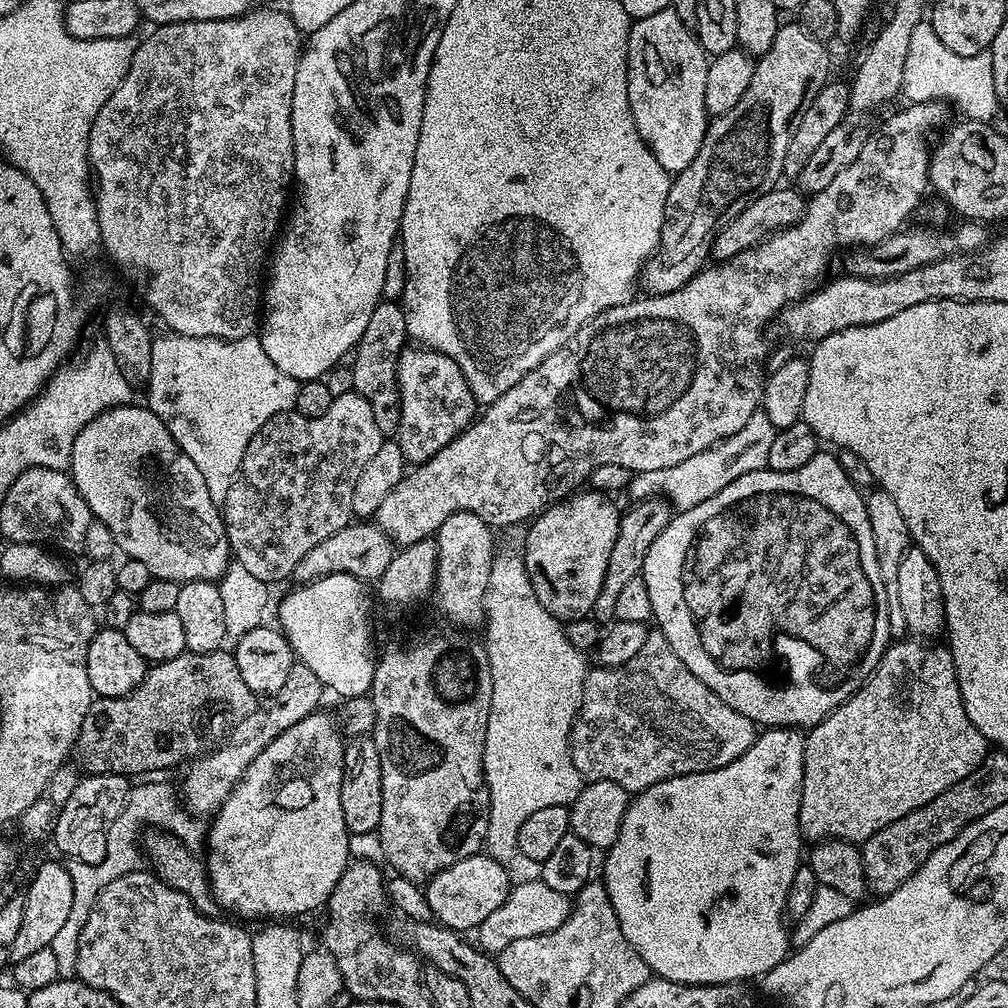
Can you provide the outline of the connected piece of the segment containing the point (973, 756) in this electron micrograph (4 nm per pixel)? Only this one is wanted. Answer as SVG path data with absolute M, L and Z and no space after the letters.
M900 638L889 643L888 649L882 654L878 666L870 674L870 678L863 684L849 700L838 706L821 723L816 724L807 733L804 742L804 785L800 799L800 835L805 841L819 842L822 840L847 840L849 844L859 845L868 840L882 826L890 826L890 822L898 822L906 814L916 808L926 806L942 790L950 790L950 786L966 778L987 758L990 751L990 741L970 722L966 714L966 706L962 702L962 694L956 677L956 667L952 661L952 653L947 647L932 648L931 643L921 642L915 638Z

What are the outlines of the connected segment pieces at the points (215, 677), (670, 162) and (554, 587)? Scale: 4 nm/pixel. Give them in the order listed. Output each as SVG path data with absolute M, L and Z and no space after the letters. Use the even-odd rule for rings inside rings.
M185 650L178 654L178 658L153 663L145 671L142 683L129 696L93 699L82 722L80 736L76 739L75 751L80 752L79 767L93 776L144 778L147 772L164 772L175 764L183 765L217 747L235 724L242 723L248 715L251 717L257 711L256 704L258 697L250 690L250 686L246 686L231 651L198 654Z
M666 7L658 14L650 14L646 18L635 21L628 39L628 97L630 110L634 114L634 126L638 126L638 134L646 142L646 146L658 158L658 166L662 166L670 174L686 170L690 162L694 162L694 154L702 146L702 138L706 134L710 117L706 110L706 70L709 57L696 40L693 29L687 28L673 12Z
M595 490L577 491L575 494L563 499L557 500L556 503L544 509L539 516L535 517L527 525L528 537L522 543L522 555L524 557L524 565L526 566L526 574L530 578L530 586L534 586L534 594L538 598L538 602L542 602L542 606L546 606L548 615L556 617L557 621L567 622L569 620L577 620L583 616L589 615L594 606L594 598L598 598L598 590L602 590L602 578L606 578L606 562L610 562L610 550L614 550L614 538L618 538L618 526L622 515L621 509L616 509L615 499L609 498L605 493Z

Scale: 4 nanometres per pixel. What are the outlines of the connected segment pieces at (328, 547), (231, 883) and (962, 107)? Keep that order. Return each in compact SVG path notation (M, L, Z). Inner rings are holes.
M353 522L338 530L338 534L330 534L330 538L318 542L314 550L309 550L306 558L302 558L302 562L298 562L293 570L291 579L296 580L297 585L309 584L323 576L345 572L365 582L376 582L386 566L390 566L393 555L392 539L375 522Z
M324 710L312 712L302 722L290 726L278 738L271 740L250 762L250 766L242 774L242 778L234 786L234 790L222 802L220 809L211 817L212 825L208 828L208 856L206 855L206 867L208 870L208 882L212 889L212 898L221 909L228 912L237 912L240 916L272 916L268 918L292 918L288 916L300 916L303 912L312 912L315 908L323 909L327 905L334 886L342 878L342 874L348 868L350 855L348 856L348 840L350 833L346 822L342 818L342 766L344 765L345 737L338 727L337 721L332 720L324 713Z
M922 22L914 26L914 34L910 37L910 50L906 53L906 66L902 70L902 96L914 104L931 100L947 102L955 111L957 108L965 120L991 121L998 109L991 55L988 52L973 56L954 54L954 50L949 50L938 34L934 34L931 23Z

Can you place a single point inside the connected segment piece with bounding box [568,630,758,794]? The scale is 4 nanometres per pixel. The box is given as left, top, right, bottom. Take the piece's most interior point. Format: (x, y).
(650, 719)

